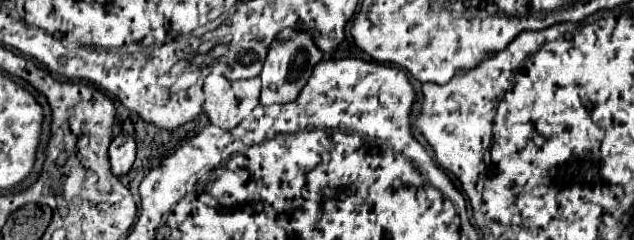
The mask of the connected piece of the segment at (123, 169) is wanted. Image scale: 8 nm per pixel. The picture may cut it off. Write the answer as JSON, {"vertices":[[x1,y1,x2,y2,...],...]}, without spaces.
{"vertices":[[119,134,113,138,109,146,109,158,111,158,111,168,115,176,123,176,129,172,129,168,135,162,137,154,137,144,135,138,129,134]]}

